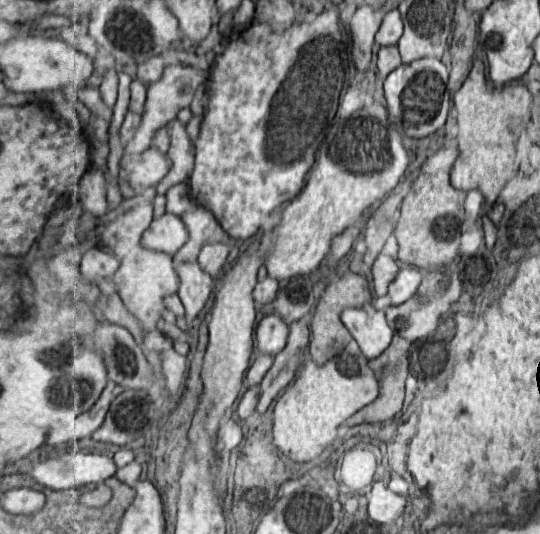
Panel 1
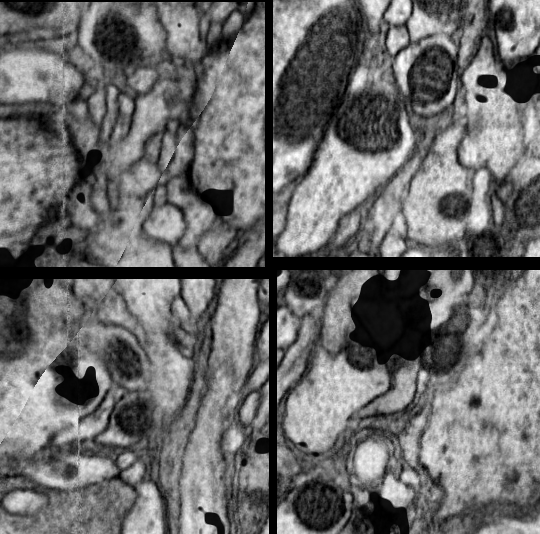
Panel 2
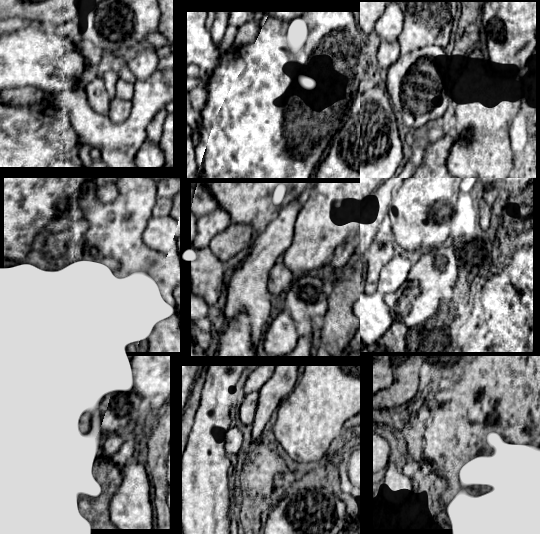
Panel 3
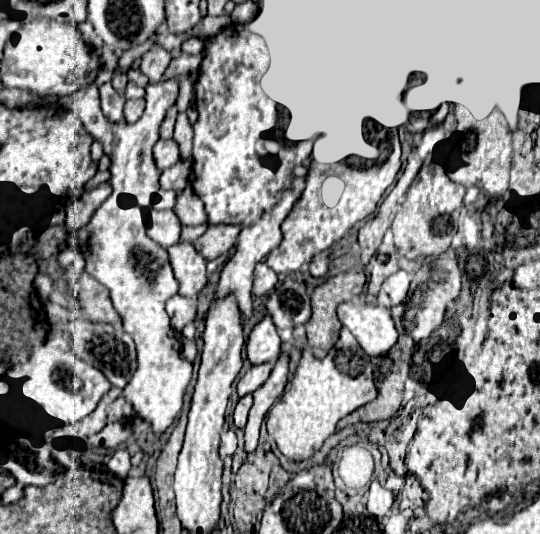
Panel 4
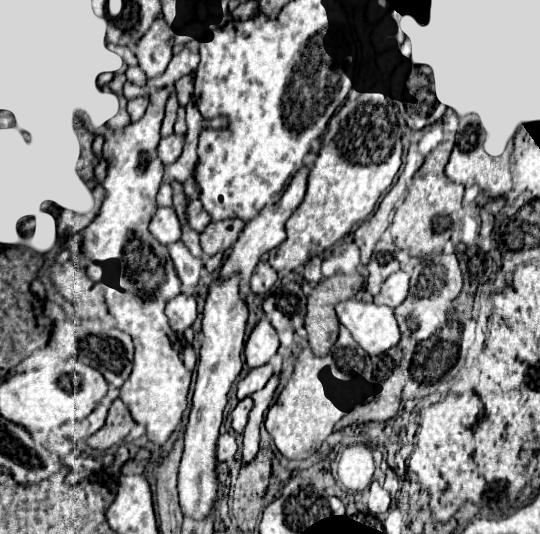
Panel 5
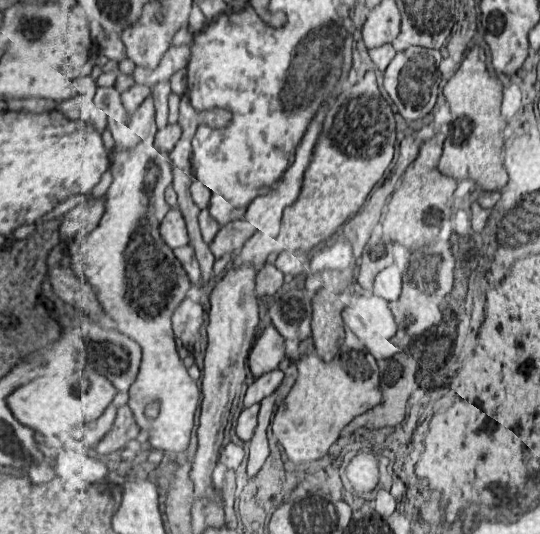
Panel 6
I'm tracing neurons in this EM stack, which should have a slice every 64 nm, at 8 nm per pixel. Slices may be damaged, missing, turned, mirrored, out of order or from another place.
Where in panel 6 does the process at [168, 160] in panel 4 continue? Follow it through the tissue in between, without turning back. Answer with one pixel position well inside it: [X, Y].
[166, 141]

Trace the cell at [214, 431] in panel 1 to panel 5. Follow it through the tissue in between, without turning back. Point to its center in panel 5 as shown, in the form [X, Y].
[266, 233]

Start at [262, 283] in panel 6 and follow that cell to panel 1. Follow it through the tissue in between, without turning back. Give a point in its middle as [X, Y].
[265, 293]

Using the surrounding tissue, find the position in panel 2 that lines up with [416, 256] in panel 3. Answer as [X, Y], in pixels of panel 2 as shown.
[429, 249]

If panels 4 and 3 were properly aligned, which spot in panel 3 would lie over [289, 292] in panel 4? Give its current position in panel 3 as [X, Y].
[304, 288]

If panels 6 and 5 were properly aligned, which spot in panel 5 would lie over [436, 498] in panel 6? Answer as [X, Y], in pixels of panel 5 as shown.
[429, 493]

